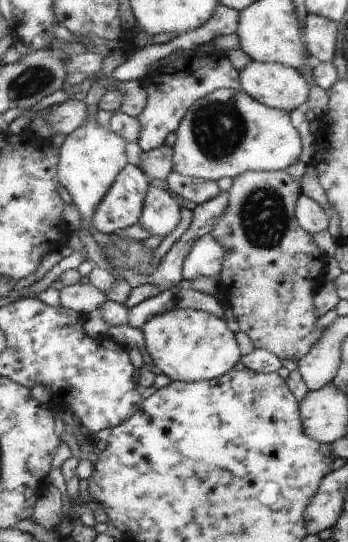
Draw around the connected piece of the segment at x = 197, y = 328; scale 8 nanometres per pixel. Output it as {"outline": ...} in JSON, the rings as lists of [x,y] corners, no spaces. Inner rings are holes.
{"outline":[[[176,308],[150,318],[141,329],[153,364],[172,381],[212,380],[240,367],[243,355],[236,334],[216,314]]]}

